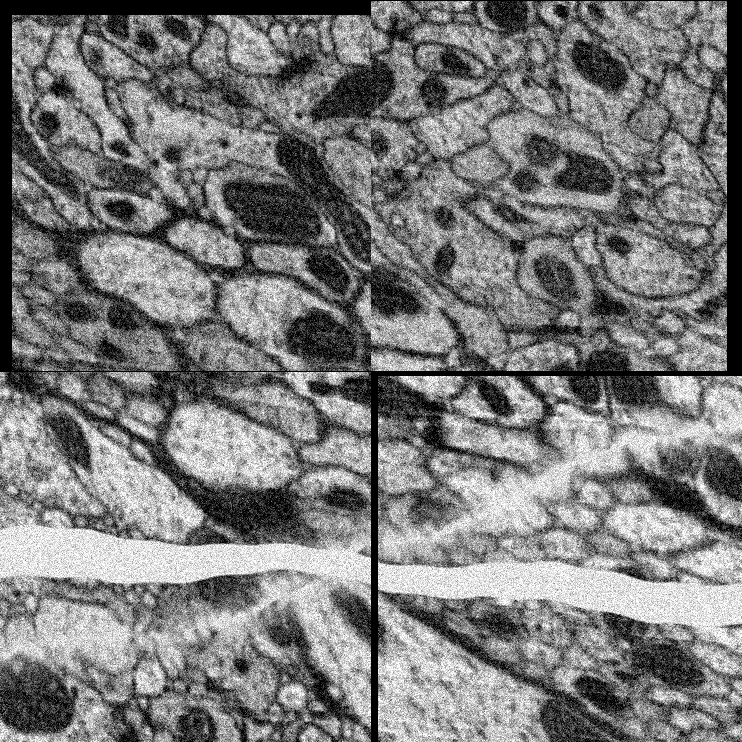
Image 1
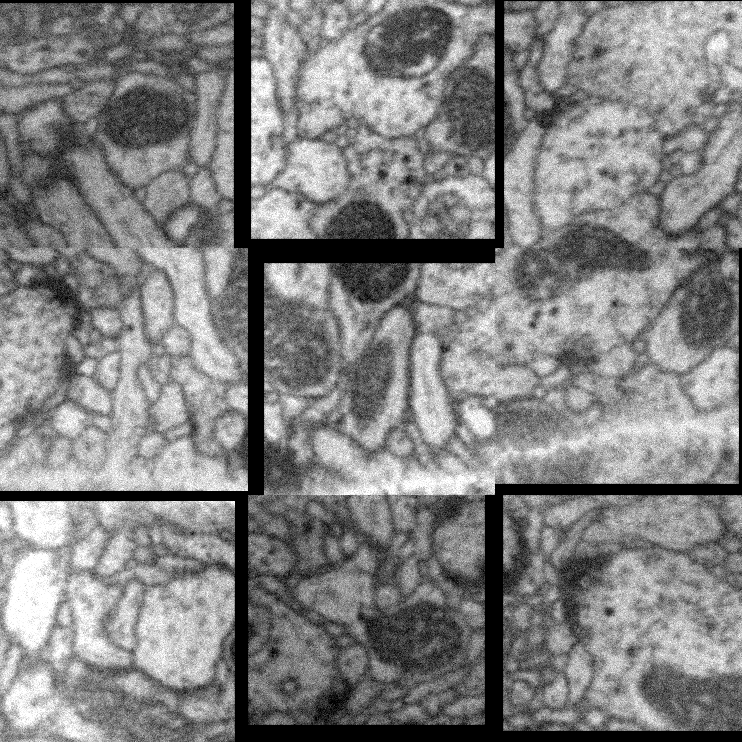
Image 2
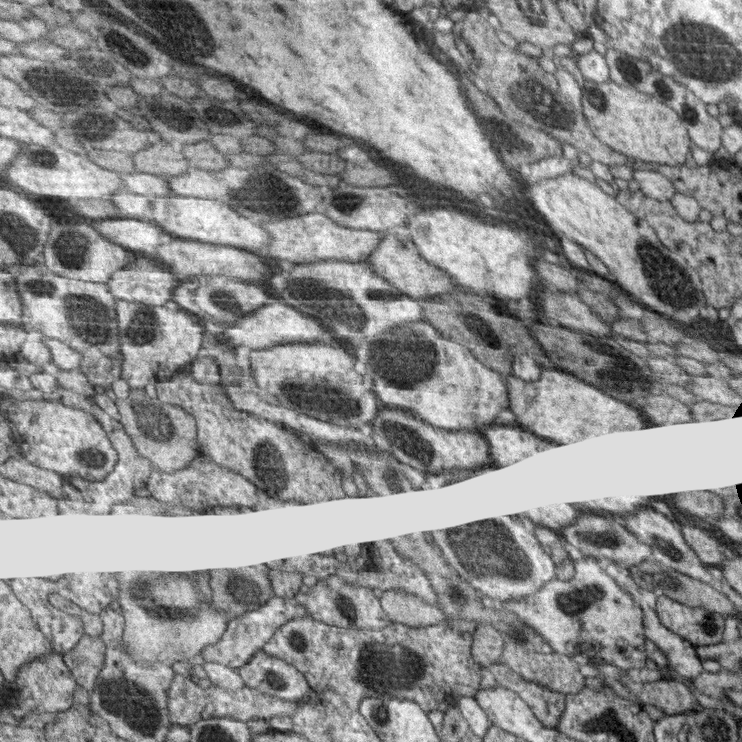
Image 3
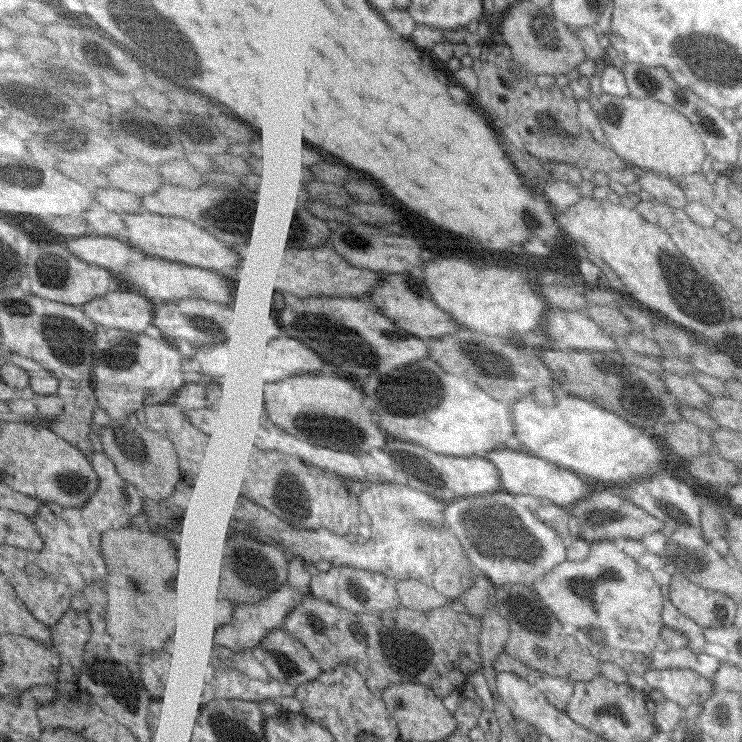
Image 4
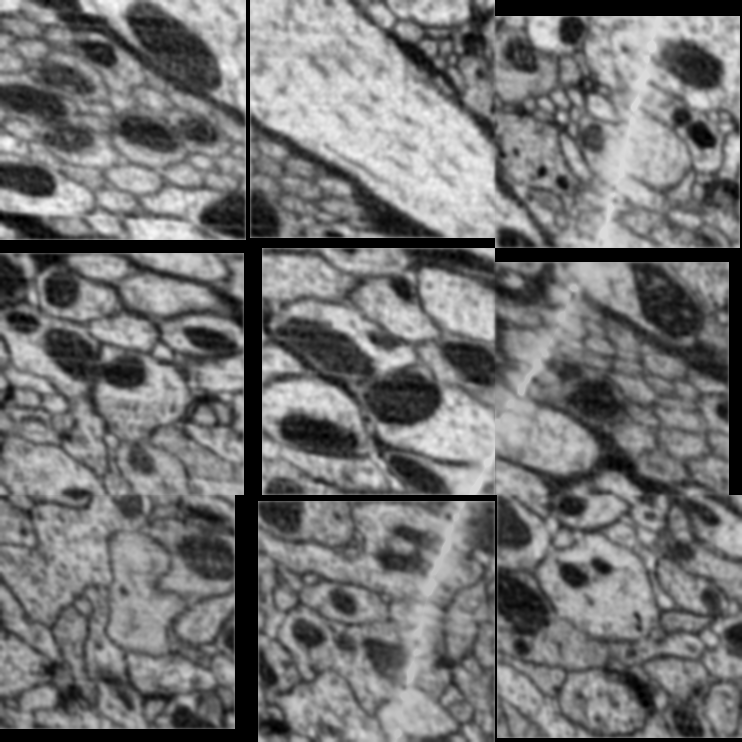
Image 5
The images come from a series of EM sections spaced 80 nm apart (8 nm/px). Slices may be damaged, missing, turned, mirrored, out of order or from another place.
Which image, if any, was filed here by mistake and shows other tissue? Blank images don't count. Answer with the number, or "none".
2

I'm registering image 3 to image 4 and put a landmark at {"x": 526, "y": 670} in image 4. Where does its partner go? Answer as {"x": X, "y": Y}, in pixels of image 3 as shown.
{"x": 515, "y": 689}

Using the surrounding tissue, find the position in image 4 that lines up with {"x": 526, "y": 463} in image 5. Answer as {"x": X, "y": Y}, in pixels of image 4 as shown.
{"x": 554, "y": 460}

